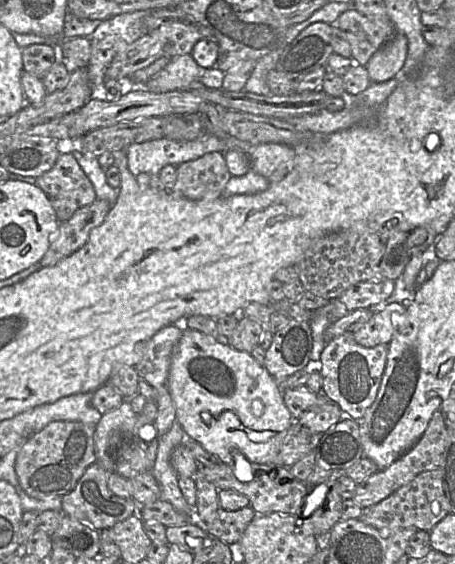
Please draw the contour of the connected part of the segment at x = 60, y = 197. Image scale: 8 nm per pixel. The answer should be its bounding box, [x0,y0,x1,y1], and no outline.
[37,146,97,223]

